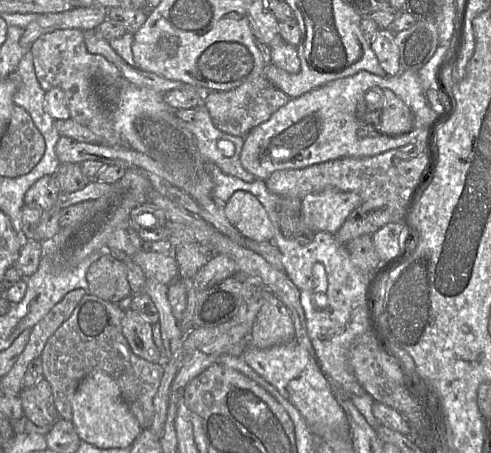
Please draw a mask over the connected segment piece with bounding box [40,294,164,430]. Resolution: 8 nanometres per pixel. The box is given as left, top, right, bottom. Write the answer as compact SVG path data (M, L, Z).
M87 294L77 305L71 317L46 342L40 358L43 364L44 377L52 388L54 404L60 419L72 421L72 399L78 386L93 370L100 369L116 381L123 400L137 419L142 430L150 428L154 417L153 402L163 377L164 365L149 362L133 353L122 332L124 315L125 311L118 304Z

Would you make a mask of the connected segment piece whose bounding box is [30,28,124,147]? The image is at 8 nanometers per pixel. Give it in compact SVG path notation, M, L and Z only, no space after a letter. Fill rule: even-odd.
M71 28L44 34L30 46L30 51L43 90L47 92L60 87L65 91L70 119L101 137L103 145L124 145L112 124L112 107L116 104L124 78L120 70L104 56L88 51L84 31Z

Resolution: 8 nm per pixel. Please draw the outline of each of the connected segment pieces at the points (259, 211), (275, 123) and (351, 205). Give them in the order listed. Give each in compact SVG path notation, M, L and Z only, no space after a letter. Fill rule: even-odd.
M245 190L235 191L223 204L229 222L246 238L258 242L270 241L275 229L264 206L256 196Z
M402 70L398 75L381 77L381 76L378 76L376 74L372 74L372 73L367 72L367 71L360 71L360 72L354 74L352 76L348 76L345 78L340 78L340 79L331 81L331 82L329 82L329 83L327 83L321 87L318 87L318 88L315 88L311 91L308 91L308 92L304 93L303 95L298 96L296 98L290 98L290 100L285 105L281 106L276 112L274 112L267 121L254 127L245 136L242 150L240 152L240 161L241 161L242 166L248 172L253 174L256 177L256 179L266 180L273 172L278 171L278 170L300 169L300 168L305 168L305 167L311 166L313 164L318 164L318 163L322 163L322 162L326 162L326 161L330 161L330 160L335 160L335 159L340 159L340 158L346 158L346 157L361 158L361 157L375 156L375 155L381 154L383 152L389 151L391 149L405 146L405 145L415 141L416 139L424 139L423 135L425 133L425 128L431 122L431 120L433 119L435 114L436 113L434 112L434 110L430 107L430 105L427 102L427 99L426 99L425 94L424 94L424 90L423 90L422 83L421 83L418 72L409 71L409 70ZM372 87L379 87L381 89L391 90L398 97L400 97L403 100L403 102L408 106L408 108L410 109L411 114L413 116L413 127L411 128L411 130L407 134L403 134L401 136L389 136L389 135L386 135L386 134L379 132L375 127L372 126L372 120L374 120L374 117L369 118L370 115L373 115L372 113L370 113L368 115L368 121L367 121L367 118L366 118L364 113L367 110L370 110L370 105L369 104L367 105L365 102L365 100L366 100L365 99L365 93Z
M325 189L301 199L301 215L309 229L336 234L347 217L362 204L359 194Z

